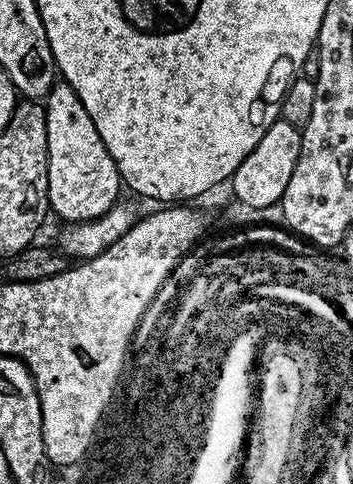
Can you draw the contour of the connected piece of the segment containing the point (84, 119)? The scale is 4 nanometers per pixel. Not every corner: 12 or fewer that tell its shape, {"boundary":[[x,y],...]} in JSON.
{"boundary":[[59,81],[45,106],[49,205],[64,224],[120,202],[119,170]]}

